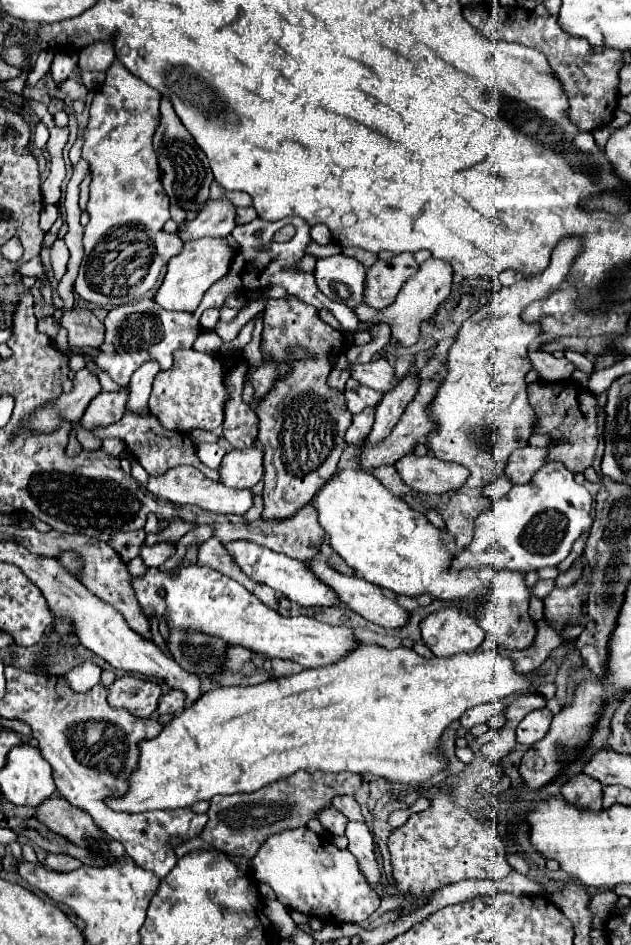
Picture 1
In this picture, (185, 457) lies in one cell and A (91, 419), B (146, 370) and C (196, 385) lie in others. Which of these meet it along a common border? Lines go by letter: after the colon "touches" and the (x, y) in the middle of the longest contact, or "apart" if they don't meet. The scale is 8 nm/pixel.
A: touches (111, 423)
B: touches (136, 412)
C: touches (163, 425)

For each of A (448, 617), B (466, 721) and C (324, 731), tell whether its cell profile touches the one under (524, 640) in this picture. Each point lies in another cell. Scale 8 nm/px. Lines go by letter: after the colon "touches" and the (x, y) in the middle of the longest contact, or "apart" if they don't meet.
A: touches (481, 628)
B: apart
C: touches (486, 650)

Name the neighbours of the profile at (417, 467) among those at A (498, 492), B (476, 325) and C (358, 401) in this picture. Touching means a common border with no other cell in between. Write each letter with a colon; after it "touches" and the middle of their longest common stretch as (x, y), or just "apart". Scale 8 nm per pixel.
A: apart
B: touches (453, 462)
C: apart

